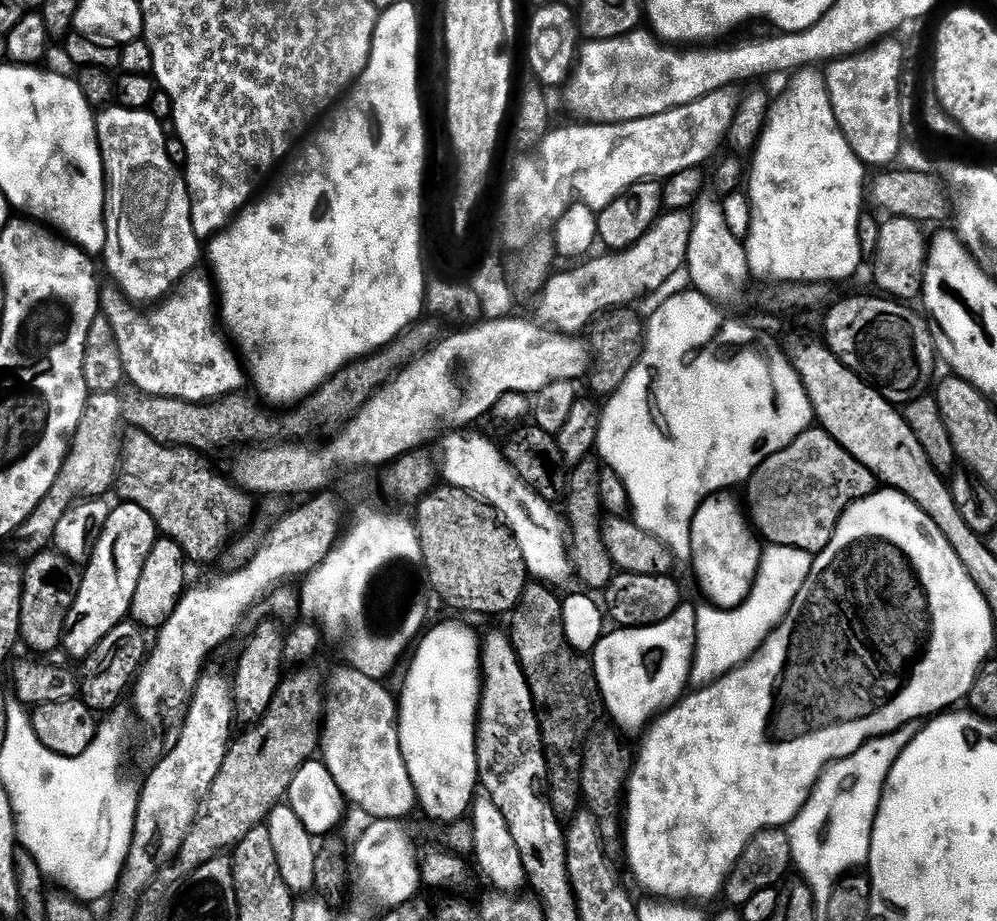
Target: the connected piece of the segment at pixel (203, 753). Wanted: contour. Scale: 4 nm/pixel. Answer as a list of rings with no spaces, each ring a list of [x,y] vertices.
[[[205,671],[187,705],[180,739],[147,773],[148,780],[140,792],[139,809],[143,823],[152,824],[160,832],[166,830],[170,833],[173,849],[180,848],[184,836],[192,829],[199,805],[208,796],[210,786],[228,757],[234,739],[232,727],[236,724],[236,704],[238,696],[234,691],[233,677]]]

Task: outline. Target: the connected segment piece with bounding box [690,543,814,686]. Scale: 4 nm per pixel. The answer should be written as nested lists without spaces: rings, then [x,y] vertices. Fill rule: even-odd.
[[[773,543],[763,549],[760,572],[756,576],[754,594],[740,607],[725,611],[724,624],[699,625],[696,633],[696,657],[692,660],[691,683],[696,686],[713,684],[717,678],[733,672],[764,647],[769,634],[780,625],[800,599],[804,583],[812,573],[814,556],[807,548]]]

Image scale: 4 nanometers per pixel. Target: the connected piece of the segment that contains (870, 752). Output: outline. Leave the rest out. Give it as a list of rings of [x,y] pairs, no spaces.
[[[916,722],[903,724],[892,732],[866,741],[857,752],[828,765],[803,810],[792,821],[792,859],[805,876],[801,877],[821,901],[831,901],[841,877],[851,873],[853,868],[861,867],[865,863],[863,860],[873,855],[872,835],[884,790],[888,787],[888,775],[902,750],[920,729],[921,725]]]

